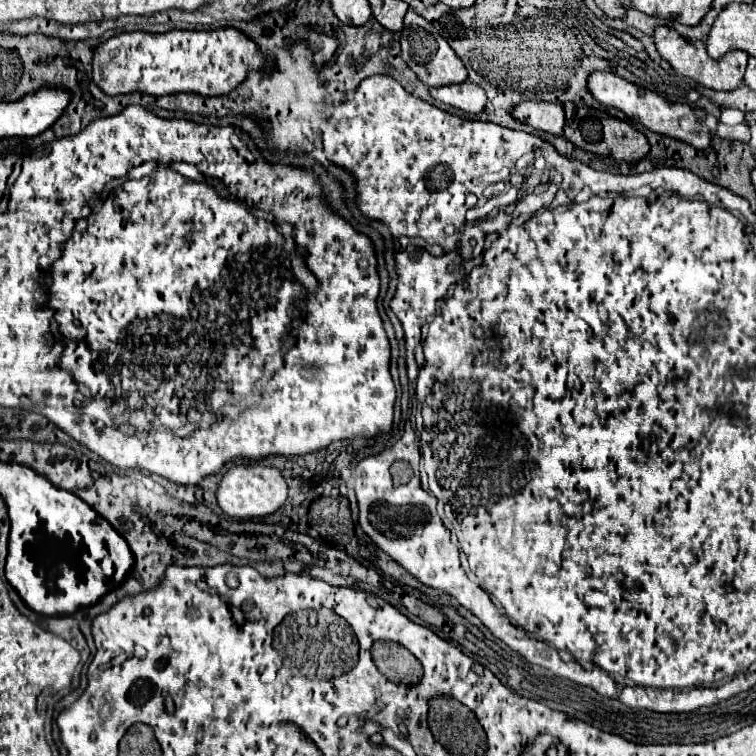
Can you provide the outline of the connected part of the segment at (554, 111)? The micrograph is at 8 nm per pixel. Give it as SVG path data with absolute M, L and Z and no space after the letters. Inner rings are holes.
M520 102L512 108L512 118L522 124L532 126L534 130L562 134L564 132L564 110L554 102Z

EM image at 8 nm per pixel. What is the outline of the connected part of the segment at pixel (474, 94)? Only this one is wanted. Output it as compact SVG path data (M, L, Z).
M464 80L460 84L430 88L430 96L442 104L454 106L454 108L464 110L464 112L482 112L484 104L488 100L484 90L470 80Z

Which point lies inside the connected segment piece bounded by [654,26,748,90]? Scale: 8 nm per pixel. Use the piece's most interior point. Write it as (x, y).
(688, 57)

